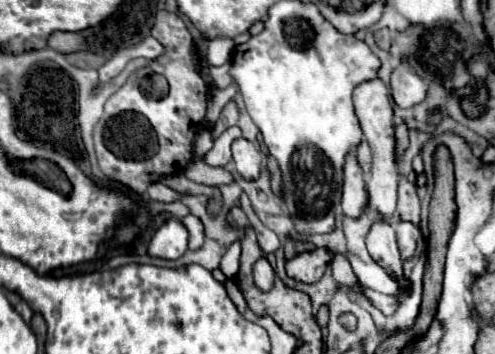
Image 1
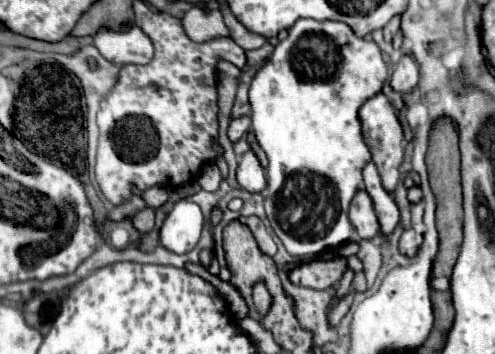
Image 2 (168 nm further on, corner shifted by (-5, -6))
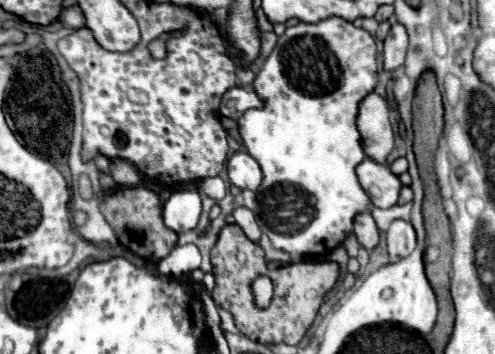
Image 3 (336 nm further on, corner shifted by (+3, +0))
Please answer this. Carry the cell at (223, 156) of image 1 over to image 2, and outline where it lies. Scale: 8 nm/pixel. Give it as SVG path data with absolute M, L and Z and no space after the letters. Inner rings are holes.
M250 115L232 117L230 127L228 127L228 137L230 137L230 141L238 141L242 135L246 135L248 127L250 127Z

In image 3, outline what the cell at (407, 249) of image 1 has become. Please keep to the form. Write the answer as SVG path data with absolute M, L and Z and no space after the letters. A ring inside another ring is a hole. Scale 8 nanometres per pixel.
M394 221L386 233L388 253L392 257L406 257L416 247L416 231L412 223L406 221Z

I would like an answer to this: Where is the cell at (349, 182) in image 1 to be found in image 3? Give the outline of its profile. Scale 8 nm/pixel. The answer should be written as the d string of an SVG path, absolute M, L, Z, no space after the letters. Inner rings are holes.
M362 211L354 217L354 235L358 237L360 245L364 245L366 249L372 249L378 245L380 235L378 235L378 227L370 211Z

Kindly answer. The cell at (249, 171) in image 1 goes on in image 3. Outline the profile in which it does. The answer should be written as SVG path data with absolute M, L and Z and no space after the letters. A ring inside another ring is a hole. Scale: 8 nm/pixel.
M236 151L230 155L228 175L230 175L232 185L236 185L238 189L256 191L258 185L262 183L260 165L246 151Z

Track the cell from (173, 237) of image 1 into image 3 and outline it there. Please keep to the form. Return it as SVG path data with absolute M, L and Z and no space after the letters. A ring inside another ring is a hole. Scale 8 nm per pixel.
M186 189L186 191L174 191L168 201L164 203L162 217L164 225L172 231L186 233L192 231L198 223L200 217L200 195L196 189Z

